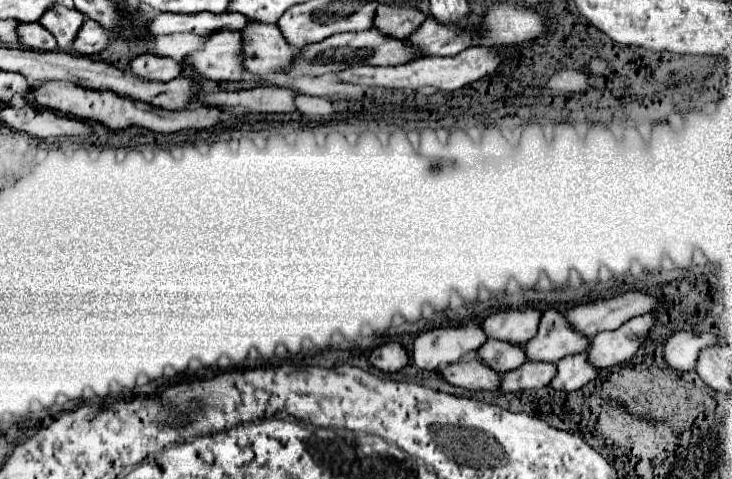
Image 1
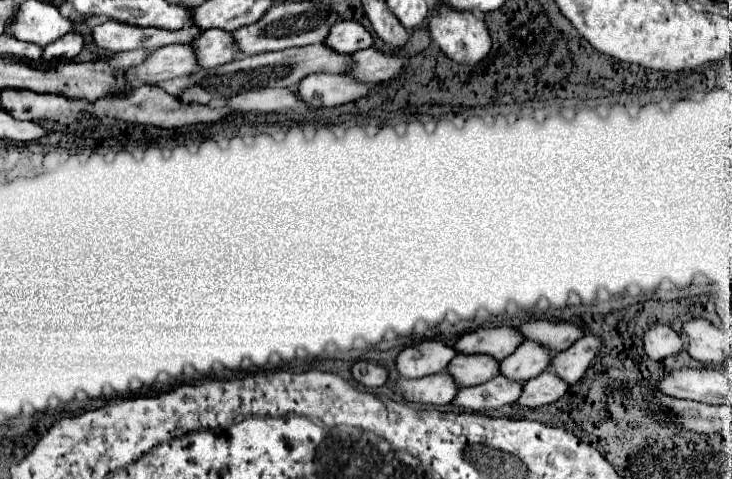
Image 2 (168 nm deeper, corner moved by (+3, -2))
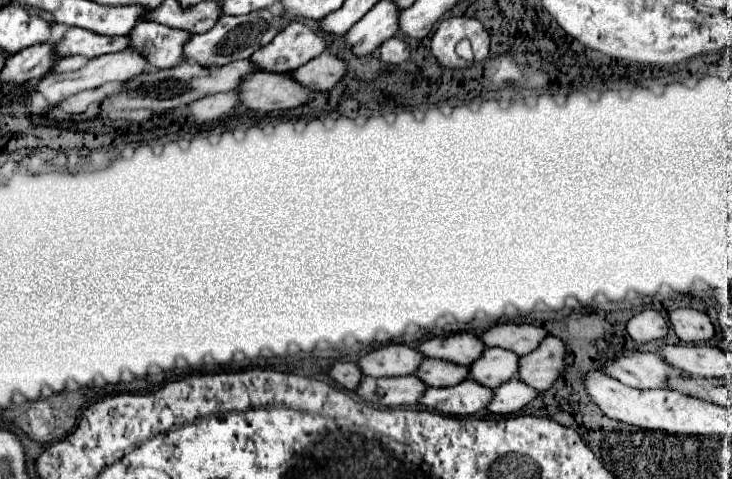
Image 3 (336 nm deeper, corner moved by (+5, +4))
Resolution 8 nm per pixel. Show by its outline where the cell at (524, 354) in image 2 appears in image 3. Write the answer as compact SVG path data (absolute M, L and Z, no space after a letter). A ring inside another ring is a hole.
M493 347L481 353L481 359L475 359L469 365L469 379L481 383L483 387L497 389L501 383L517 375L517 355L511 351Z

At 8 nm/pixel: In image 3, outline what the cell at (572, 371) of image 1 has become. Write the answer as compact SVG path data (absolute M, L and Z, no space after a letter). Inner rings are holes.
M509 379L509 383L503 383L501 387L497 387L493 391L493 399L487 407L487 411L491 413L515 413L519 411L523 405L527 405L531 399L535 399L539 393L533 391L529 385L519 383L517 379Z

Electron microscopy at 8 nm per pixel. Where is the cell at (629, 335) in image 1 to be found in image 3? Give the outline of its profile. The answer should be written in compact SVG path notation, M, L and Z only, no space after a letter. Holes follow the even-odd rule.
M547 335L543 343L535 351L531 351L525 357L519 357L519 371L517 379L535 391L543 393L547 391L563 371L565 363L565 345L561 339Z

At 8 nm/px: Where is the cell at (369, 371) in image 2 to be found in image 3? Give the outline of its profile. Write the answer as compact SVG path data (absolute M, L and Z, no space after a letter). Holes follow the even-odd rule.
M335 361L329 367L329 377L335 383L339 383L341 387L345 387L347 391L353 391L359 385L359 381L361 381L361 371L357 371L357 365L353 365L353 363Z

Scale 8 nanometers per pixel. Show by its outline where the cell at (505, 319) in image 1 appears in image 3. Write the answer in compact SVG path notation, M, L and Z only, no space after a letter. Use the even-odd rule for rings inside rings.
M455 333L449 337L433 337L423 341L417 351L423 357L449 361L455 365L471 365L473 359L477 359L483 353L485 345L469 333Z

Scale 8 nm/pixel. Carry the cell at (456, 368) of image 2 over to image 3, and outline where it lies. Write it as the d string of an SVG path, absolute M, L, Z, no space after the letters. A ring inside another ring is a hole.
M437 359L421 361L421 367L413 375L417 375L427 387L451 387L467 379L469 367L457 367L455 363L445 363Z

